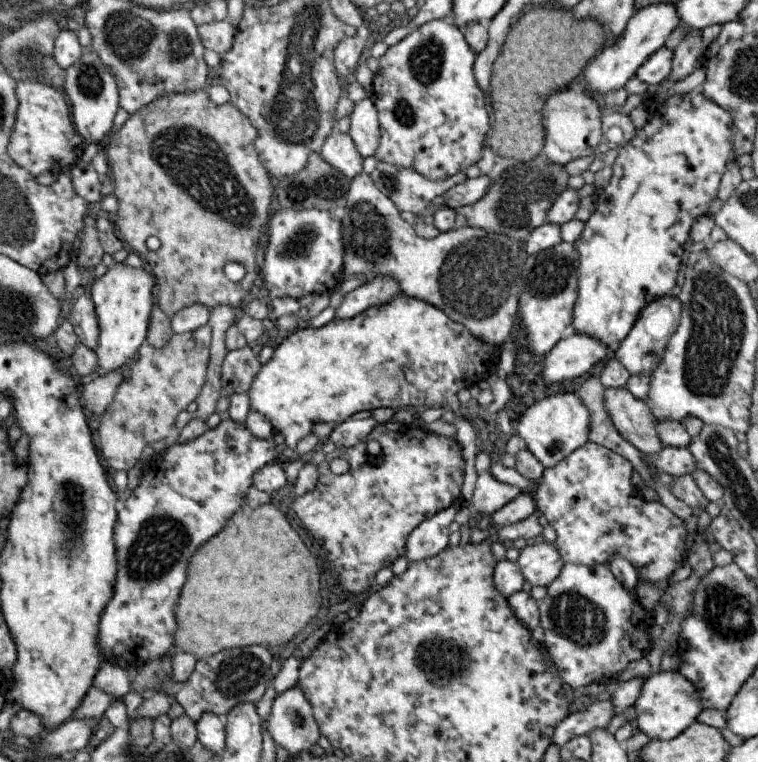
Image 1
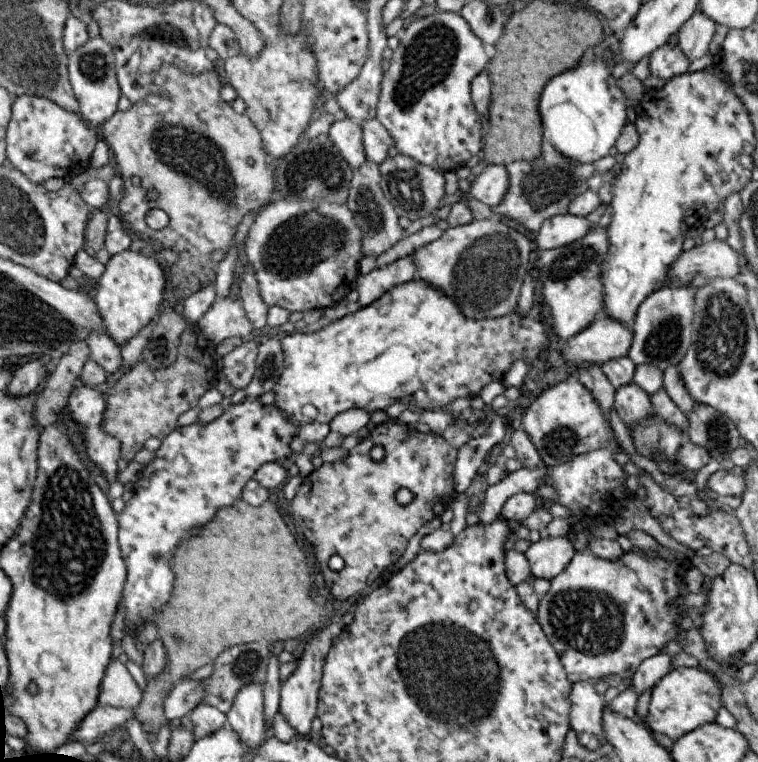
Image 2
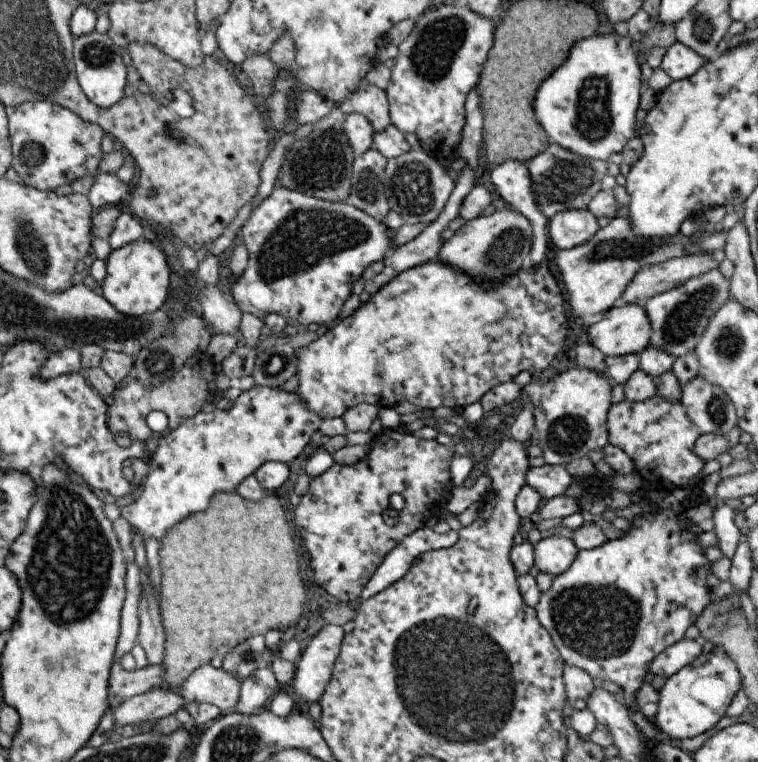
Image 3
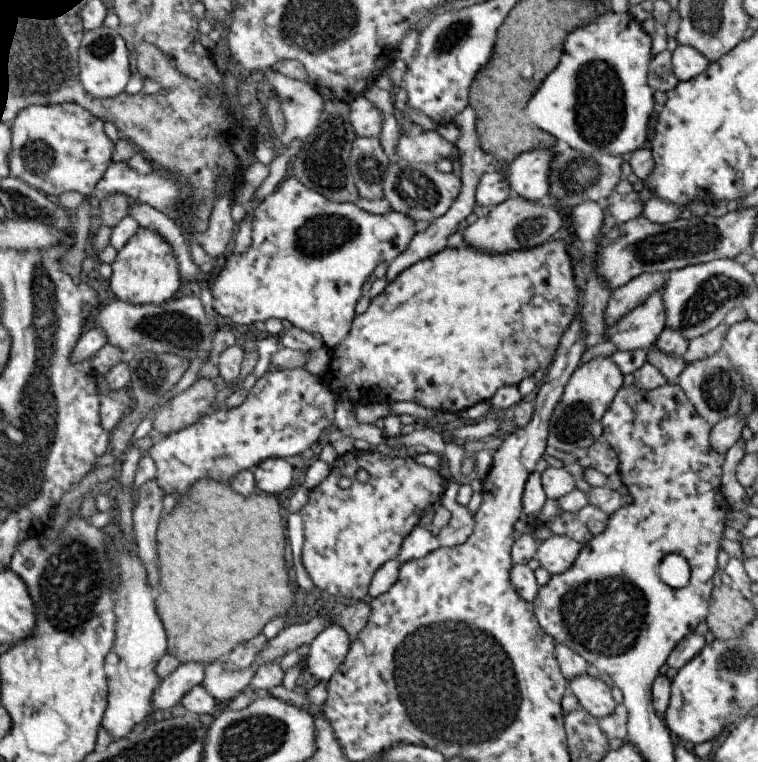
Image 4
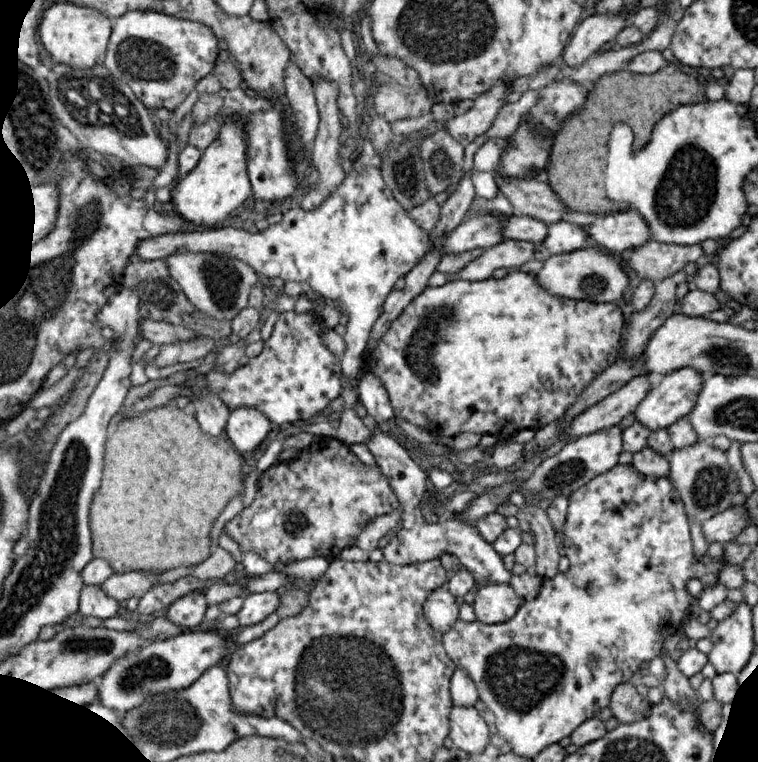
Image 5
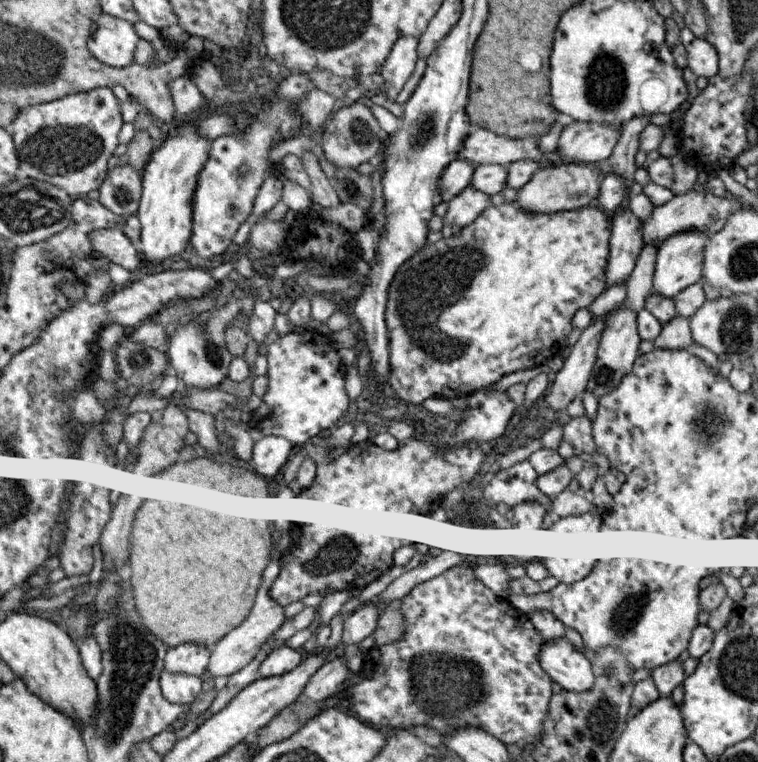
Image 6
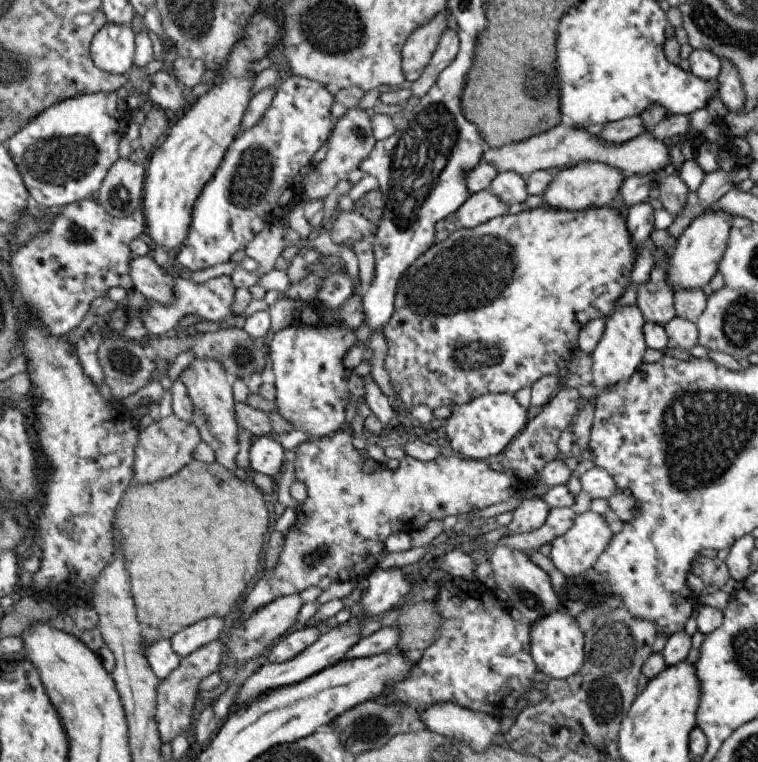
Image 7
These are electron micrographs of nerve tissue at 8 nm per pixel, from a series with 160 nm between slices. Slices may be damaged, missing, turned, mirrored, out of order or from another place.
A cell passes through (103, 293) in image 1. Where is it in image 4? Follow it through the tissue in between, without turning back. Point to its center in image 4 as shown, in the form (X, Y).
(145, 271)

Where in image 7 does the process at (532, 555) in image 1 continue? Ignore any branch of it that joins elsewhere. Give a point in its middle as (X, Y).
(577, 551)

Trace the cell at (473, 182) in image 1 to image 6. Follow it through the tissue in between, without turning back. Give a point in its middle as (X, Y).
(580, 142)

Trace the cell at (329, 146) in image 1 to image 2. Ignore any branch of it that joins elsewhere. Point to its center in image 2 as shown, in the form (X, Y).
(346, 135)

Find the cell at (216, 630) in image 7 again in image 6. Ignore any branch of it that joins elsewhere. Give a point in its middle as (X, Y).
(188, 658)

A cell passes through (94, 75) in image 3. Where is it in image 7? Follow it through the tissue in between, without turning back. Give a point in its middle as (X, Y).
(112, 49)

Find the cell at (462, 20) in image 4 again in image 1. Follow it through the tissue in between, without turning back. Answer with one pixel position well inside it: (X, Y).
(431, 114)

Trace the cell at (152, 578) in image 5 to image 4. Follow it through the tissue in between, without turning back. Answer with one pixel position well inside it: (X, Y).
(187, 675)

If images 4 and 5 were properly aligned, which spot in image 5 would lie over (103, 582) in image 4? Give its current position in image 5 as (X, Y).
(51, 477)

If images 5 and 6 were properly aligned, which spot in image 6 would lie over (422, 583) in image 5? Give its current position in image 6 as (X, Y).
(487, 567)

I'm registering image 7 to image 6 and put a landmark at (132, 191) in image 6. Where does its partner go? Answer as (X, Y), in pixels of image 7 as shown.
(131, 202)

